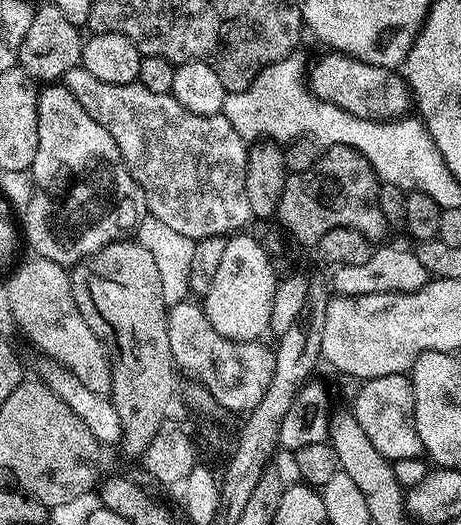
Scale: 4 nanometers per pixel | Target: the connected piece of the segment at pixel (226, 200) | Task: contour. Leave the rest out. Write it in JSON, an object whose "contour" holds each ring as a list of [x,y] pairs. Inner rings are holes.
{"contour":[[[80,66],[67,70],[67,74],[63,77],[63,83],[65,87],[71,90],[71,94],[75,94],[75,98],[79,98],[79,106],[83,106],[83,110],[87,110],[87,114],[91,114],[91,118],[95,118],[95,122],[99,122],[99,126],[103,126],[103,130],[107,130],[107,134],[111,134],[111,138],[115,138],[115,146],[119,146],[121,157],[131,174],[131,178],[135,178],[135,182],[145,191],[145,206],[148,215],[154,216],[163,226],[171,226],[171,230],[183,234],[183,238],[194,242],[203,238],[228,237],[230,234],[240,233],[250,223],[253,211],[247,202],[247,190],[245,189],[247,186],[247,154],[249,150],[246,140],[239,138],[239,134],[235,134],[235,126],[231,126],[231,122],[227,122],[225,115],[200,116],[199,114],[191,114],[191,110],[179,106],[179,102],[171,94],[151,94],[151,90],[147,90],[138,83],[107,84],[99,82],[93,74]]]}

